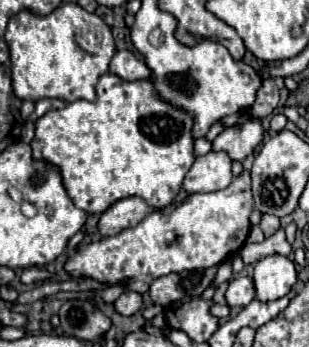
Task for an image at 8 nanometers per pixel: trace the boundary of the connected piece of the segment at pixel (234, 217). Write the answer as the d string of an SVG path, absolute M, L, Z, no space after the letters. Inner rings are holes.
M250 171L234 177L230 187L214 193L188 195L178 205L154 209L136 227L128 227L114 237L100 239L98 243L80 245L74 257L66 261L70 275L94 277L110 285L130 279L128 287L136 293L146 293L150 283L168 273L180 273L184 269L206 269L226 261L240 251L250 233L250 213L254 211L254 199L250 191Z

